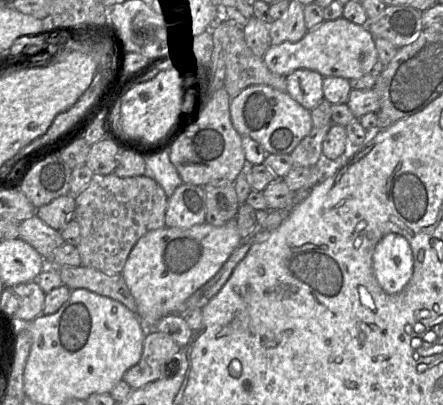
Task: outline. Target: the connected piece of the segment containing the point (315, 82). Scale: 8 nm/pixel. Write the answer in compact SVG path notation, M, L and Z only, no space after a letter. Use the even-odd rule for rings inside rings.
M300 68L286 76L286 92L311 111L322 99L324 77L316 71Z

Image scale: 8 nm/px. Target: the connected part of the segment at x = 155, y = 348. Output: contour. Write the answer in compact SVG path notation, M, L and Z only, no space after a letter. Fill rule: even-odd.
M147 330L140 361L128 369L123 380L132 389L139 389L162 378L164 365L180 353L181 347L167 334Z

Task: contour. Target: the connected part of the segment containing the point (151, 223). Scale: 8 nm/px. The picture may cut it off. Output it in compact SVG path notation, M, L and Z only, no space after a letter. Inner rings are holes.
M114 173L107 175L93 174L88 186L74 196L74 219L79 223L81 233L81 240L77 246L81 263L83 266L107 274L121 274L136 242L147 232L165 226L168 197L155 180L146 175L121 178Z

